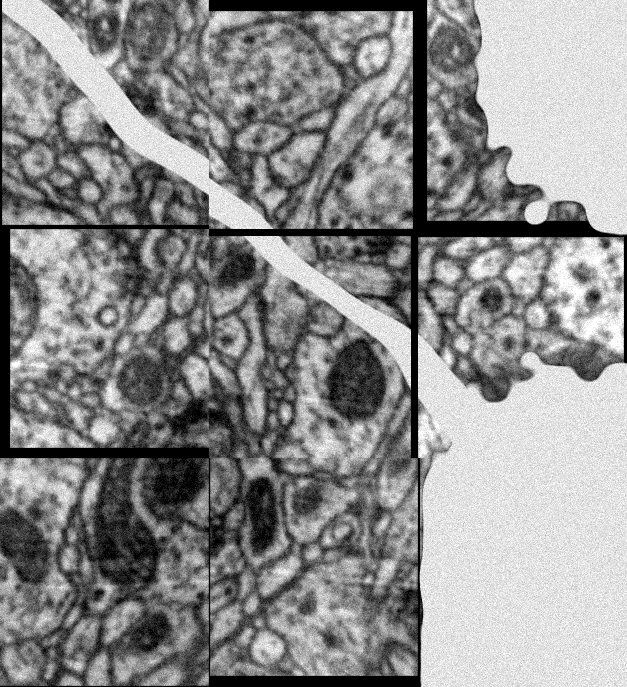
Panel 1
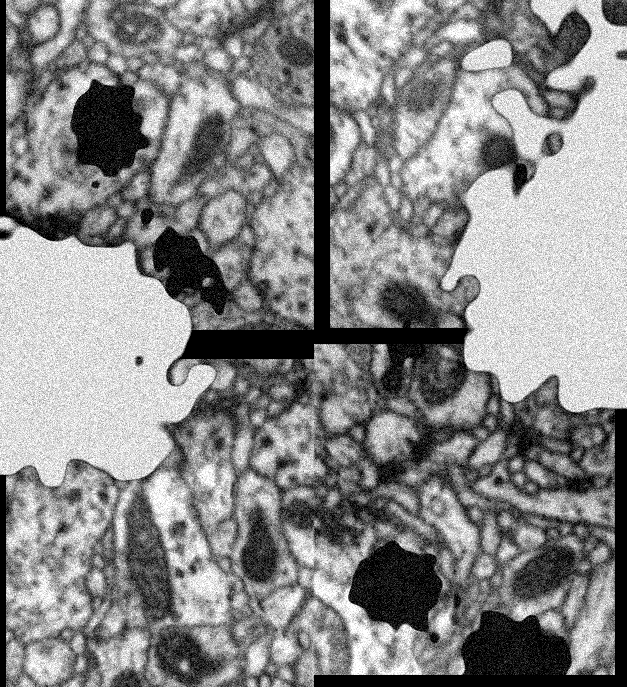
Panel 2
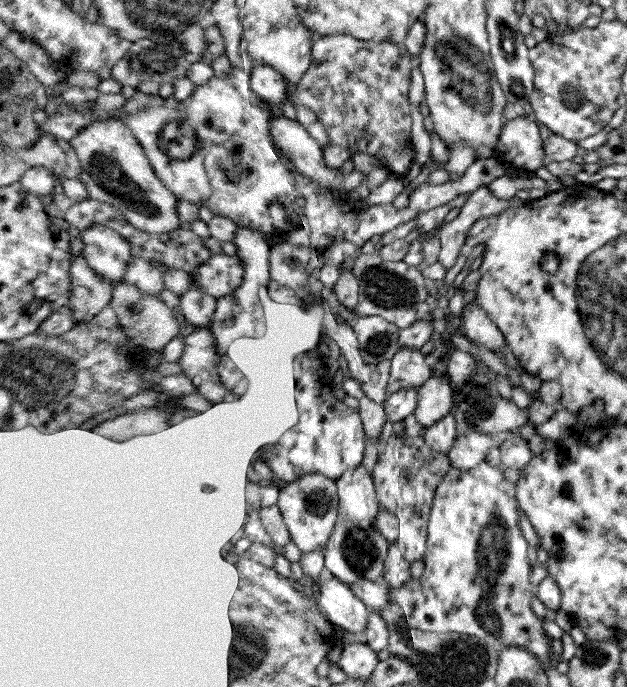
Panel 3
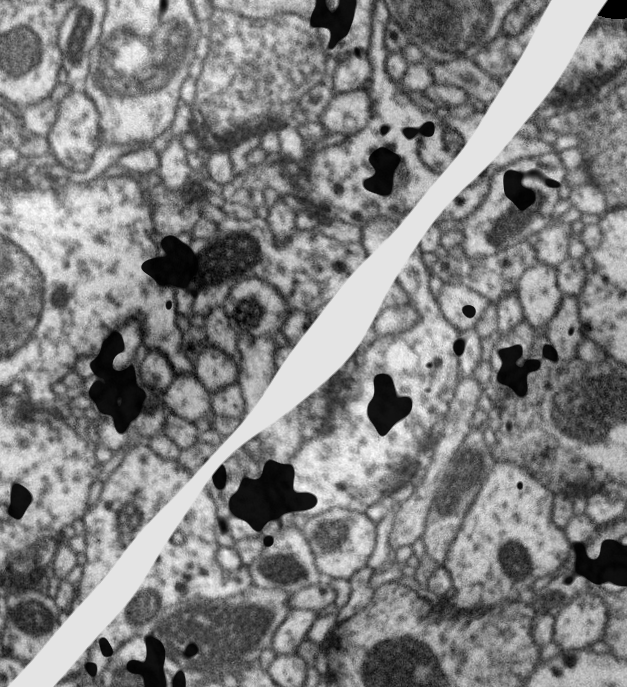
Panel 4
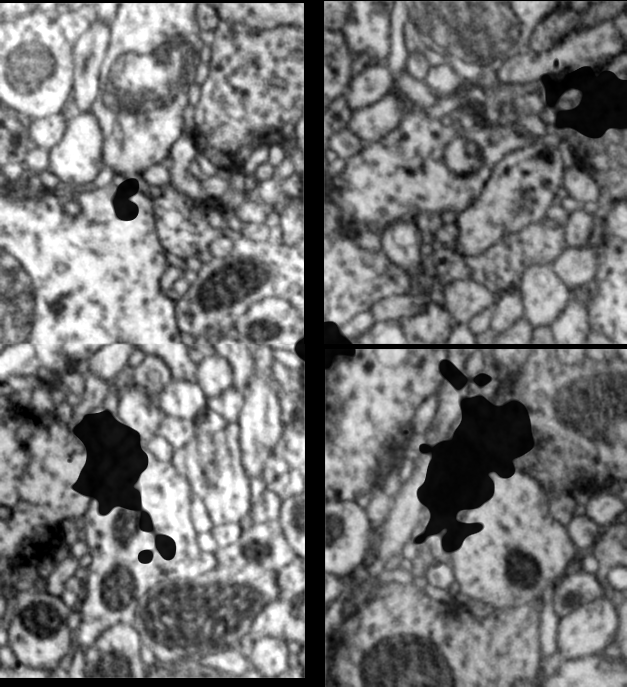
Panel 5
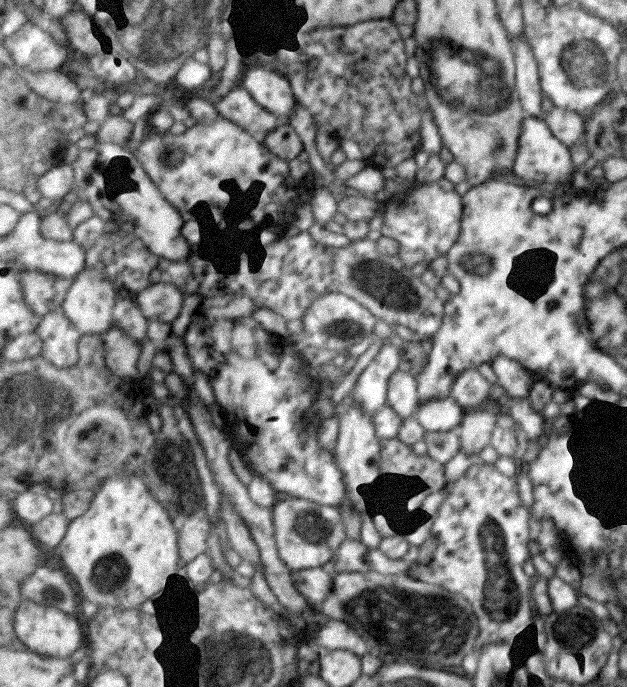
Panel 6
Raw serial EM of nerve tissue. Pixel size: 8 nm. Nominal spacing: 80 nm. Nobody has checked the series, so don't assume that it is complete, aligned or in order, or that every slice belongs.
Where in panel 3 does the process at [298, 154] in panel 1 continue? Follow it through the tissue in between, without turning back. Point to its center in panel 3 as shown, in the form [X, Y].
[288, 138]

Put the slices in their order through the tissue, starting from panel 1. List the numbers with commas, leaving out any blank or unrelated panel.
1, 2, 3, 4, 5, 6

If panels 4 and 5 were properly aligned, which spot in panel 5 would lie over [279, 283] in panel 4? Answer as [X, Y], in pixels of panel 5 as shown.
[289, 302]

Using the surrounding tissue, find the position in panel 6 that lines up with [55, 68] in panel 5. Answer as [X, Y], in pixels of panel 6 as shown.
[561, 65]

